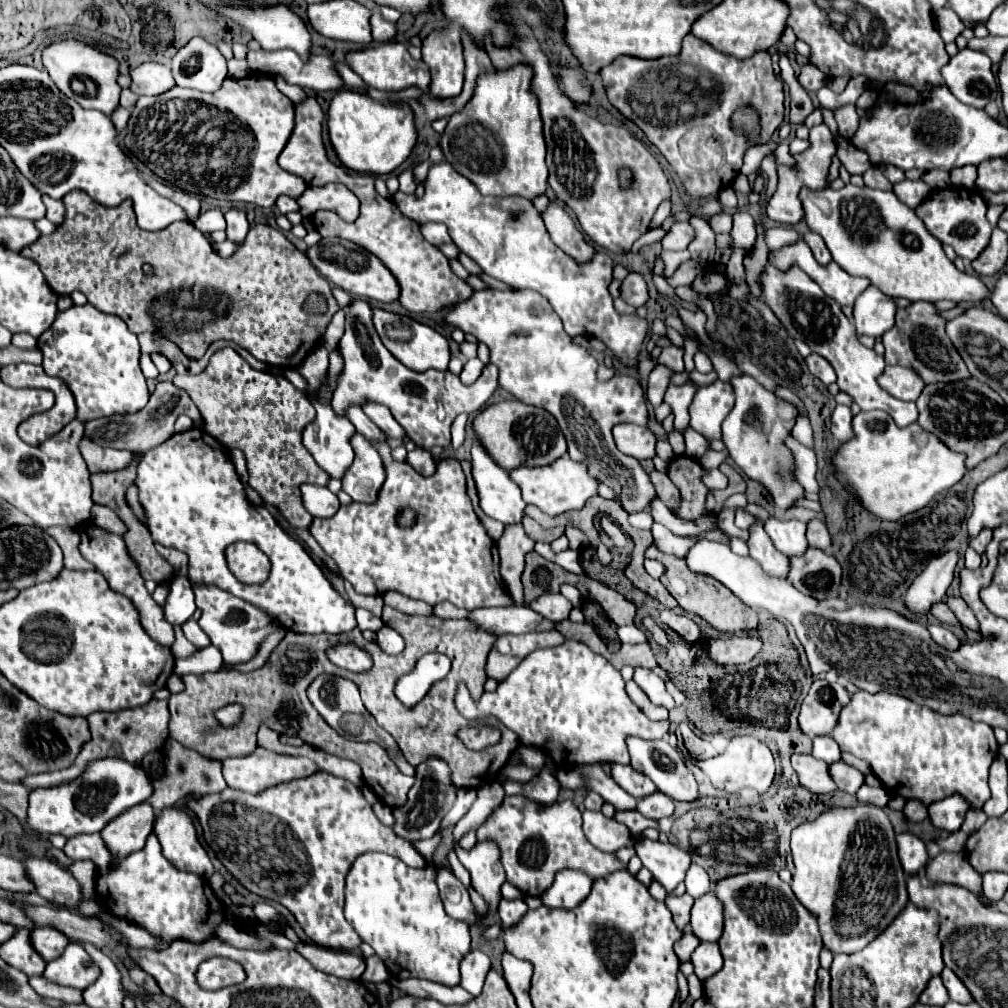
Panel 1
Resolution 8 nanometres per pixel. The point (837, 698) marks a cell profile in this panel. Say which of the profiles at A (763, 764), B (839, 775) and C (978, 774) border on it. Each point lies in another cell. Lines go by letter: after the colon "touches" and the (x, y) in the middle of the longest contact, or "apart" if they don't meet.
A: apart
B: apart
C: touches (839, 714)

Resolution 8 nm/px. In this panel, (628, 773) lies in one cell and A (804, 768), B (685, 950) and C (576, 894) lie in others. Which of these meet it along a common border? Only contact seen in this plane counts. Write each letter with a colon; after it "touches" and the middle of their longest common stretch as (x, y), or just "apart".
A: apart
B: apart
C: apart

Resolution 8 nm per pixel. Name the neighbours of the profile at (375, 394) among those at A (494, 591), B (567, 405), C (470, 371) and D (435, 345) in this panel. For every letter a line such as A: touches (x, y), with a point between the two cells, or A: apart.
A: touches (421, 473)
B: touches (498, 372)
C: touches (474, 381)
D: touches (394, 355)

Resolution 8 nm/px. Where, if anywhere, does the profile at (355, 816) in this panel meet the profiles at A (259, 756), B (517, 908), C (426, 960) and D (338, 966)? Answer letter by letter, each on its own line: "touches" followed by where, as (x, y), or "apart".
A: touches (271, 785)
B: apart
C: touches (347, 874)
D: touches (332, 948)

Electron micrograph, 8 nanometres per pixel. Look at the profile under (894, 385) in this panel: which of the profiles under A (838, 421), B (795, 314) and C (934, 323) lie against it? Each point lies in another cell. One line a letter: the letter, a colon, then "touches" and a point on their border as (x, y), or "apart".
A: apart
B: touches (888, 391)
C: touches (910, 368)

